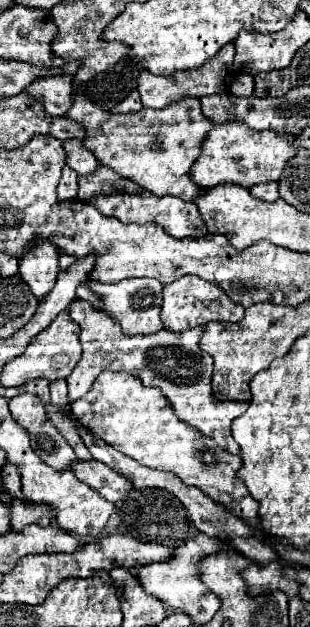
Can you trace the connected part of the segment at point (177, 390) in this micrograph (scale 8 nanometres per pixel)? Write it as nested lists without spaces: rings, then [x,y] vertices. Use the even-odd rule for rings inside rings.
[[[76,299],[66,311],[70,319],[80,325],[80,343],[84,349],[82,359],[66,377],[70,401],[80,399],[102,371],[126,371],[136,375],[146,387],[158,387],[182,421],[200,429],[202,433],[206,433],[206,437],[218,441],[218,445],[222,445],[228,453],[240,453],[236,441],[232,439],[230,423],[234,421],[234,417],[242,415],[248,409],[248,403],[220,401],[214,395],[212,357],[198,347],[202,327],[186,329],[182,333],[170,333],[168,329],[162,329],[158,333],[130,337],[120,331],[120,325],[114,319],[94,309],[88,301]]]

